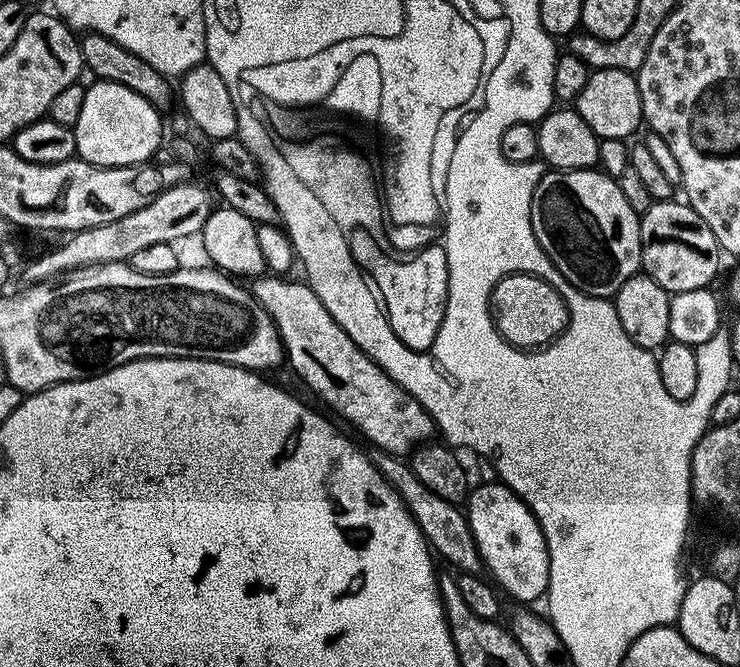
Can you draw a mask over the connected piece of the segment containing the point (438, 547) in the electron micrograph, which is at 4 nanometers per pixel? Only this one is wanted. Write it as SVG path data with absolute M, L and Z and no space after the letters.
M381 451L375 453L374 459L378 471L392 483L396 493L404 499L404 505L407 506L408 511L416 520L416 524L422 530L424 539L428 541L431 551L439 559L441 556L444 560L453 560L460 567L461 573L479 573L482 568L480 551L468 526L467 515L446 498L438 498L438 494L434 494L434 490L430 490L430 486L426 486L420 481L415 467L411 463L407 464L407 459Z

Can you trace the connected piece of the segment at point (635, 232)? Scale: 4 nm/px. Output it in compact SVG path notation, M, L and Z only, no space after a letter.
M587 168L586 170L570 170L569 172L559 170L545 171L544 176L538 182L538 186L532 195L532 201L530 202L530 222L532 223L534 238L538 242L538 246L548 255L553 266L560 271L562 278L566 278L566 282L570 282L578 291L586 293L587 296L615 297L616 291L622 287L627 280L641 271L640 216L632 209L630 202L626 202L626 198L622 198L622 190L620 189L619 183L603 170Z

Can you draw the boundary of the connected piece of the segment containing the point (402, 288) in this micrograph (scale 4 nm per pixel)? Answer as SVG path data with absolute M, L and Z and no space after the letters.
M356 234L352 240L352 248L360 258L360 262L376 274L384 290L384 298L388 298L392 316L384 316L384 320L392 331L392 337L395 337L399 350L402 348L402 342L408 342L414 348L426 348L428 344L434 344L434 338L441 328L442 318L449 313L449 307L454 304L451 293L453 279L450 274L446 276L442 252L440 250L438 254L424 252L422 256L406 264L396 264L396 260L384 258L378 252L378 248L372 246L370 240L372 240L370 236L366 238L364 234Z

